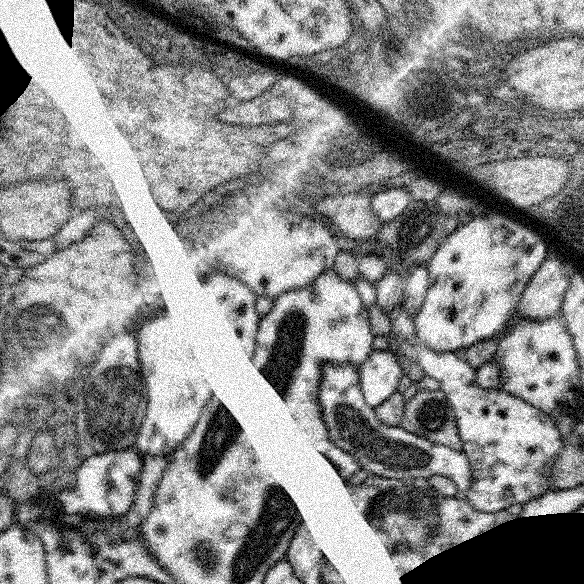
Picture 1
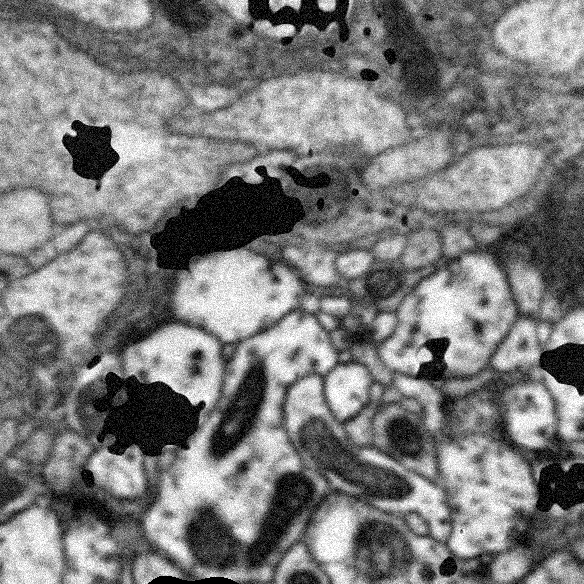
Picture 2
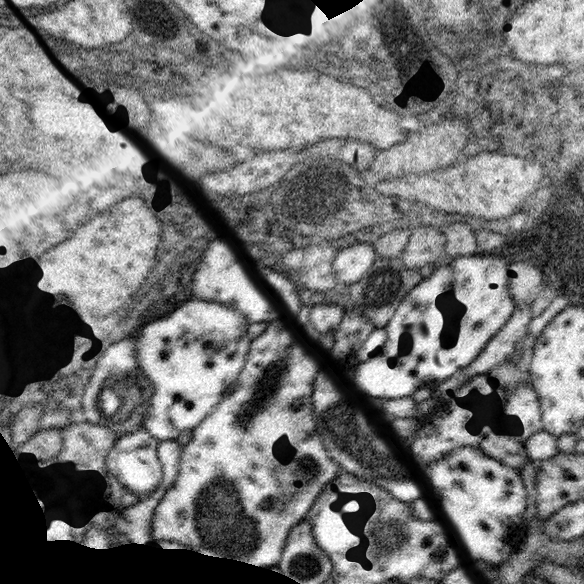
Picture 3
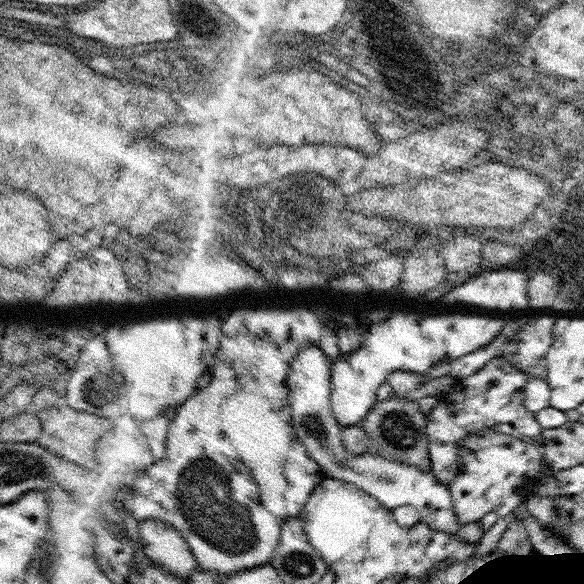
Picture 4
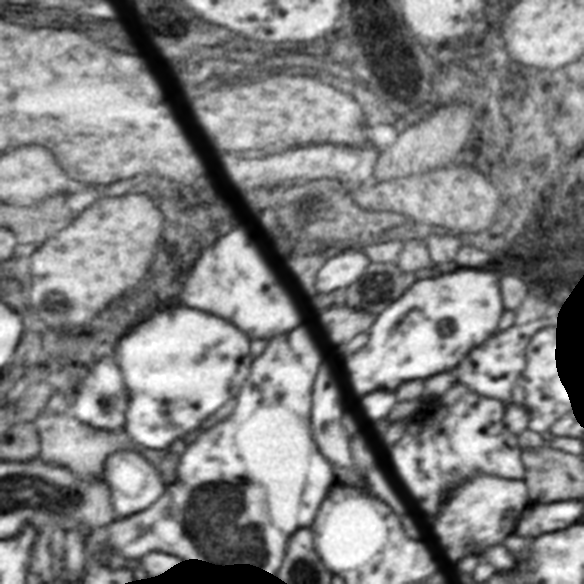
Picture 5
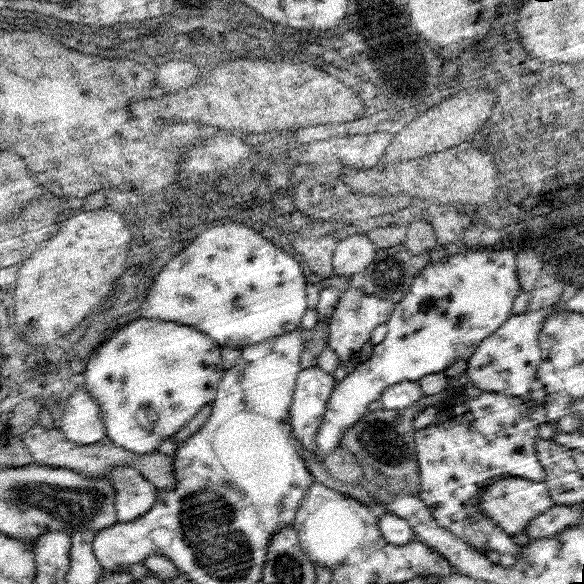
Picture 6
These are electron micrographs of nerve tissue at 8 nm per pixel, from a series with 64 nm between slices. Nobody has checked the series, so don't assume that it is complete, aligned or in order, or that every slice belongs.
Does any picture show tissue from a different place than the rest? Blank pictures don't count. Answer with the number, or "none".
none

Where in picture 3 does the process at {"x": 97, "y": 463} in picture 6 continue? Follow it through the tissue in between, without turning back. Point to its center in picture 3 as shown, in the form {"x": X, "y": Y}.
{"x": 84, "y": 453}

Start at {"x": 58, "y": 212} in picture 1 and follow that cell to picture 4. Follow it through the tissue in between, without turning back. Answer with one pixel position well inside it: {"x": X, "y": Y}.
{"x": 12, "y": 229}

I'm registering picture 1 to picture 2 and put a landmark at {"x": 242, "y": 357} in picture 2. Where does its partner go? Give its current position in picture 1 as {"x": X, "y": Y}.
{"x": 277, "y": 318}

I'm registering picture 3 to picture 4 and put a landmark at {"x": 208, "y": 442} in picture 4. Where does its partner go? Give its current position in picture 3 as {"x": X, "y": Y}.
{"x": 224, "y": 455}

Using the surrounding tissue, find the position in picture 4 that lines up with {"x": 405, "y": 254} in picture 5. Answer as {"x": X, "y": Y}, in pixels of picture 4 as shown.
{"x": 410, "y": 267}

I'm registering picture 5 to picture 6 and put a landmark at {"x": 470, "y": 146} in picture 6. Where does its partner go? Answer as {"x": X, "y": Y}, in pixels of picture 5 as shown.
{"x": 460, "y": 161}

